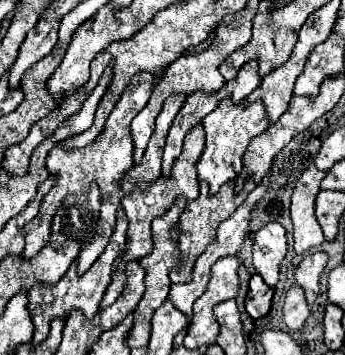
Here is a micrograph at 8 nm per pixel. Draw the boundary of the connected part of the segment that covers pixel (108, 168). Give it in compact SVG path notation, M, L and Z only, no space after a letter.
M141 72L131 80L129 88L125 90L125 94L117 102L115 110L107 118L105 130L99 134L99 138L93 144L89 144L81 150L71 150L71 152L63 152L61 148L55 146L49 152L47 172L49 172L49 176L55 176L55 184L49 190L49 194L43 198L41 212L23 228L25 250L23 250L21 258L25 258L25 260L33 258L47 244L49 234L51 234L51 220L53 220L59 204L63 204L63 200L67 200L67 196L87 196L87 188L91 184L99 186L101 200L105 200L107 196L111 196L111 192L115 192L119 180L123 180L125 172L133 166L133 162L131 162L133 160L133 138L129 134L129 124L139 114L139 110L143 110L149 96L151 96L151 74Z

